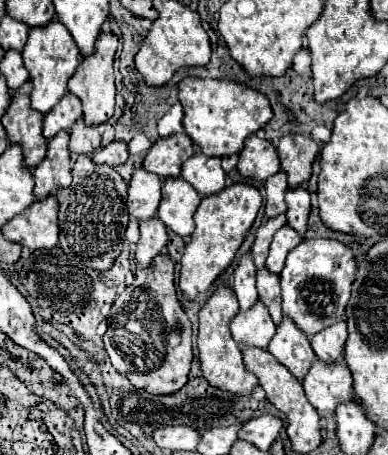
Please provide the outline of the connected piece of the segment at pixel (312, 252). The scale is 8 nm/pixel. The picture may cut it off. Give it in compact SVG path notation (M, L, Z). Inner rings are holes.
M304 239L298 247L294 247L288 253L286 265L280 273L282 315L292 319L306 337L312 337L322 329L346 319L344 309L350 299L354 275L356 259L346 245L334 239ZM312 281L320 281L328 289L304 289L310 287Z

